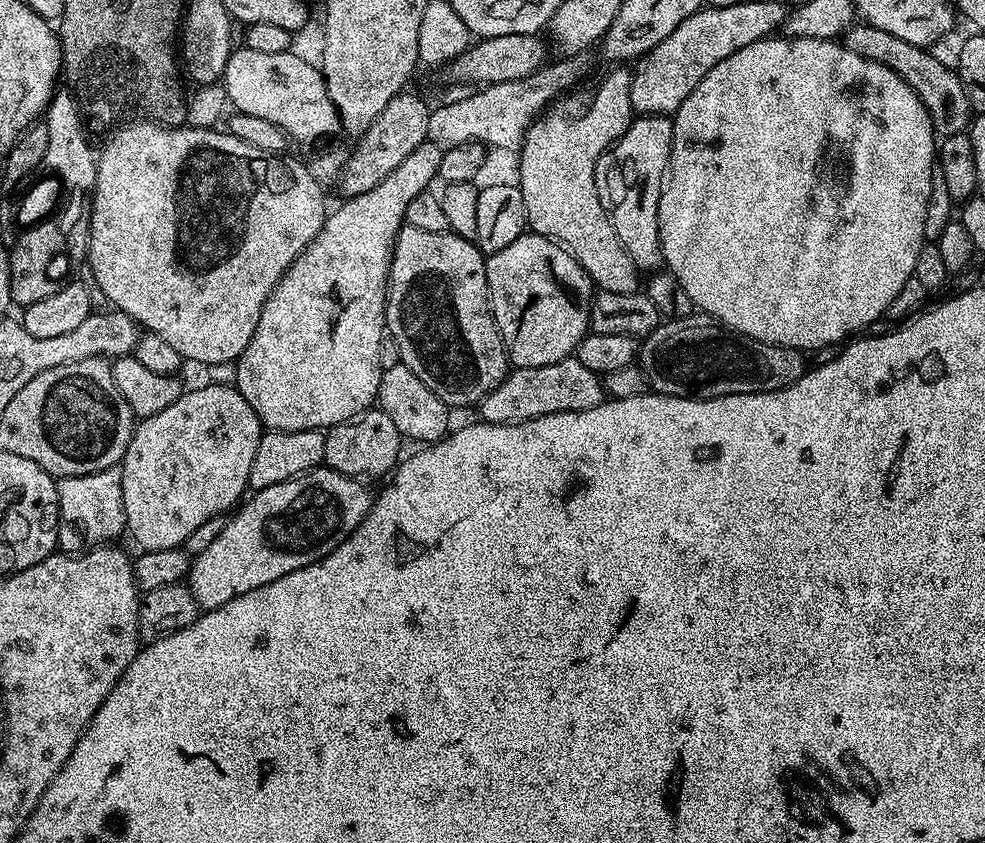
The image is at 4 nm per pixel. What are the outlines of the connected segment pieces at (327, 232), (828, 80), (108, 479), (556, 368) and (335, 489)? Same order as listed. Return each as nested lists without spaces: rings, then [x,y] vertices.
[[[428,139],[423,140],[418,146],[418,150],[414,150],[414,154],[409,154],[395,170],[390,170],[390,174],[386,174],[386,178],[382,178],[382,182],[378,182],[378,186],[374,186],[374,190],[366,190],[366,194],[349,196],[340,202],[344,204],[338,205],[333,212],[331,209],[325,215],[324,225],[320,227],[318,234],[305,246],[300,257],[285,270],[284,276],[266,298],[266,302],[262,306],[262,314],[258,318],[258,326],[254,330],[246,350],[241,354],[240,359],[235,361],[237,376],[234,383],[236,391],[242,394],[242,398],[246,398],[246,402],[250,402],[254,414],[265,429],[273,432],[305,432],[311,428],[327,430],[336,424],[345,424],[346,421],[359,416],[361,412],[368,411],[377,403],[382,375],[382,369],[378,362],[378,350],[386,335],[384,304],[388,300],[388,271],[392,265],[392,248],[396,244],[396,235],[400,233],[404,224],[406,206],[414,198],[418,198],[418,194],[429,191],[428,183],[439,177],[443,153],[444,150],[436,146],[434,142]]]
[[[769,38],[759,40],[718,62],[694,90],[690,90],[690,98],[682,102],[682,106],[671,117],[672,121],[672,149],[668,159],[668,169],[664,171],[662,183],[660,185],[660,197],[658,198],[658,226],[660,227],[660,249],[664,252],[664,264],[667,271],[675,276],[676,281],[690,294],[693,305],[701,313],[707,314],[713,320],[720,321],[725,328],[731,328],[733,332],[739,332],[741,336],[749,336],[755,340],[761,340],[767,344],[777,344],[779,348],[794,348],[797,350],[809,350],[808,348],[824,348],[827,344],[836,344],[839,340],[847,341],[859,328],[864,328],[867,324],[875,322],[879,316],[883,317],[888,311],[890,302],[894,302],[898,290],[906,286],[906,282],[912,277],[916,270],[918,254],[924,247],[926,241],[924,238],[924,219],[926,218],[926,202],[930,198],[930,190],[934,179],[934,165],[938,160],[938,133],[932,127],[930,114],[926,106],[918,98],[908,83],[894,70],[882,66],[878,62],[870,62],[858,54],[854,54],[843,43],[830,40],[793,40],[791,38]]]
[[[119,467],[107,468],[82,474],[81,476],[65,476],[57,483],[60,522],[76,536],[81,536],[92,546],[100,546],[112,542],[115,536],[124,536],[124,503],[122,502],[122,486],[120,485]]]
[[[575,355],[550,362],[550,366],[513,367],[493,392],[480,399],[479,419],[486,424],[517,424],[559,412],[581,412],[603,404],[606,399],[601,377],[586,370]]]
[[[317,466],[292,480],[253,491],[225,519],[222,534],[191,561],[186,583],[201,609],[222,606],[290,570],[326,558],[371,510],[374,496],[364,484],[363,479]]]

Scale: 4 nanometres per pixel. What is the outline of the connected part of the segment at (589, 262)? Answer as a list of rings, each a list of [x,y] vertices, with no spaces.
[[[624,66],[609,68],[612,69],[601,78],[588,109],[577,120],[564,120],[562,113],[552,112],[549,116],[544,114],[533,119],[529,124],[519,148],[519,188],[524,199],[527,227],[540,236],[563,244],[599,291],[625,296],[641,291],[642,272],[630,254],[626,254],[622,242],[618,242],[618,234],[614,234],[604,203],[598,198],[596,164],[632,125],[632,73]]]

